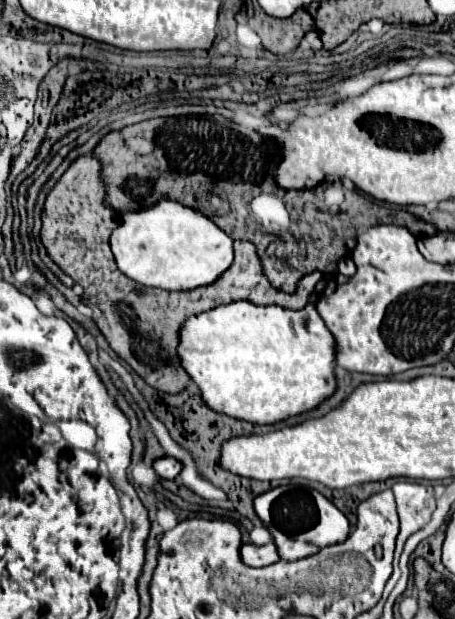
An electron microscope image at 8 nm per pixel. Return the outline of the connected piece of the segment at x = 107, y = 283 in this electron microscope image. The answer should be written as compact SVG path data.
M80 155L70 163L70 167L46 195L42 207L40 239L50 259L66 275L70 275L74 283L84 287L82 301L92 309L92 319L114 353L158 391L182 391L190 381L176 355L176 335L184 317L198 315L238 299L248 299L256 305L276 303L286 309L304 309L308 295L322 279L322 273L314 271L304 275L304 281L298 281L294 293L274 289L262 273L256 247L250 241L234 241L234 263L228 267L228 271L224 271L224 275L220 275L220 279L216 279L216 283L190 291L144 287L128 279L114 263L108 239L118 223L120 215L116 215L116 211L110 207L104 207L104 183L100 183L100 165L92 155Z

